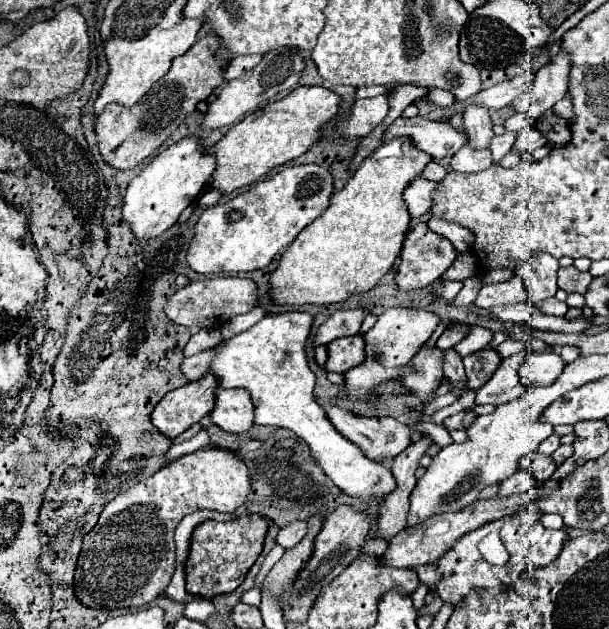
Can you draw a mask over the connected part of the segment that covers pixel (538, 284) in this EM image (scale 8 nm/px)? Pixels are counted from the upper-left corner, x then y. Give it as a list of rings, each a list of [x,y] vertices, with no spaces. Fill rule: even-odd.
[[[546,253],[540,257],[530,257],[528,263],[524,263],[516,275],[522,277],[524,289],[528,293],[528,303],[538,307],[540,301],[554,297],[558,291],[556,285],[556,271],[558,271],[558,259],[548,257]]]

